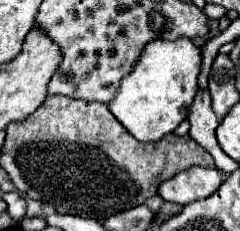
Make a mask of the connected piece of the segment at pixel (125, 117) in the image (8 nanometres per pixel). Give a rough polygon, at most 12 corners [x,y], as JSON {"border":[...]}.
{"border":[[150,42],[108,108],[136,140],[188,118],[202,50]]}

